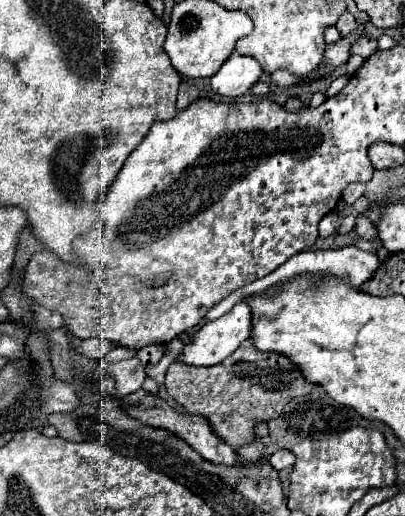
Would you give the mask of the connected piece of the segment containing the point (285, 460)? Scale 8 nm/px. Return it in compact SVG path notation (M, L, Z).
M278 449L270 455L270 463L278 469L278 471L284 471L284 469L290 469L292 463L294 463L294 457L290 455L290 451L286 449Z

